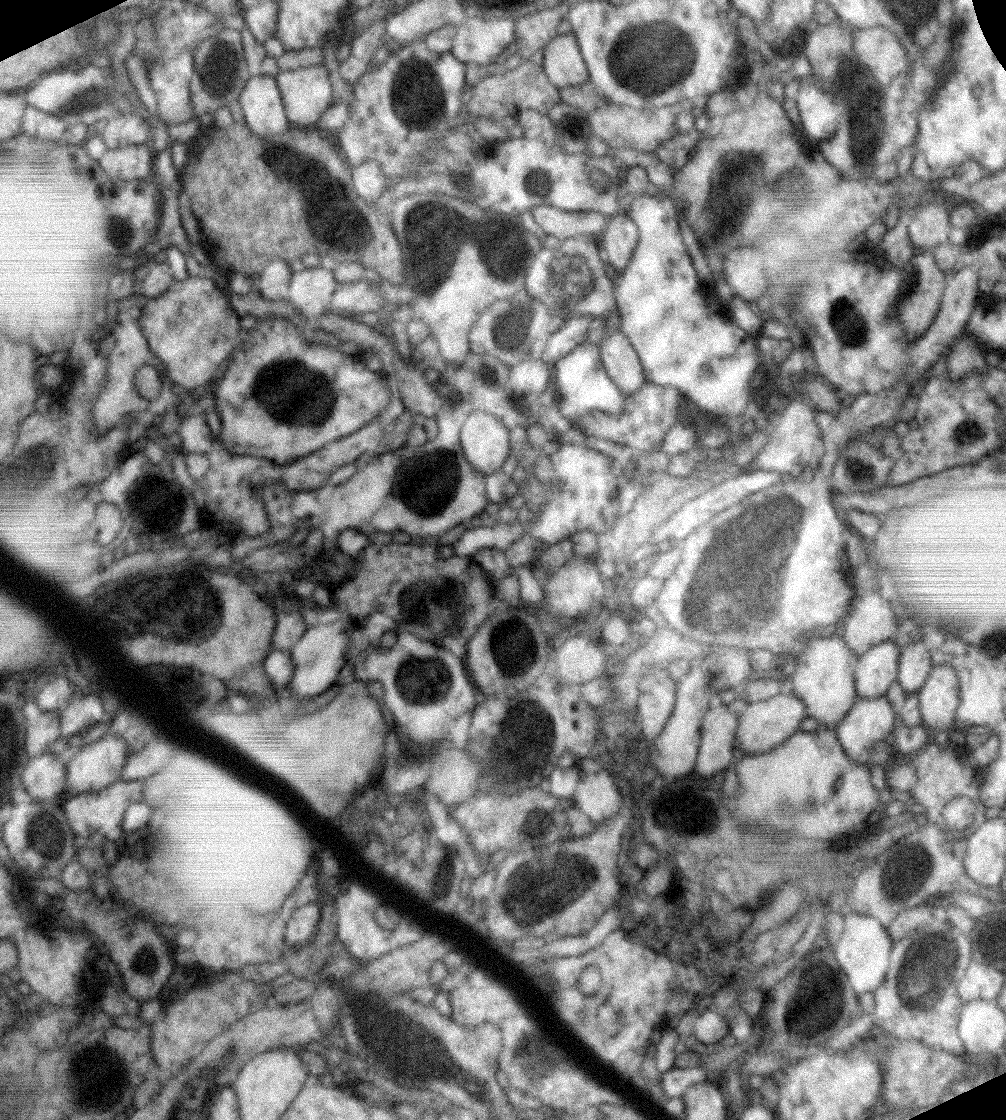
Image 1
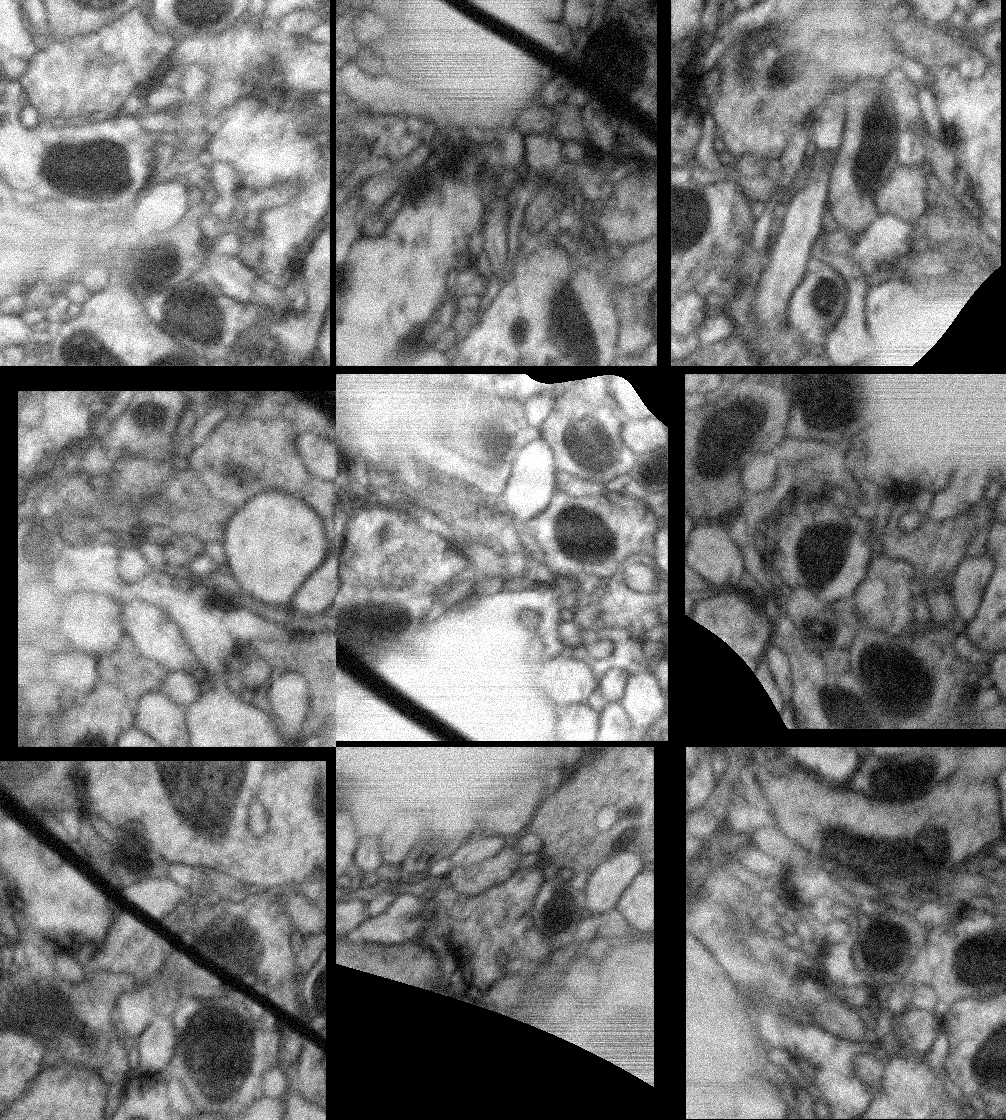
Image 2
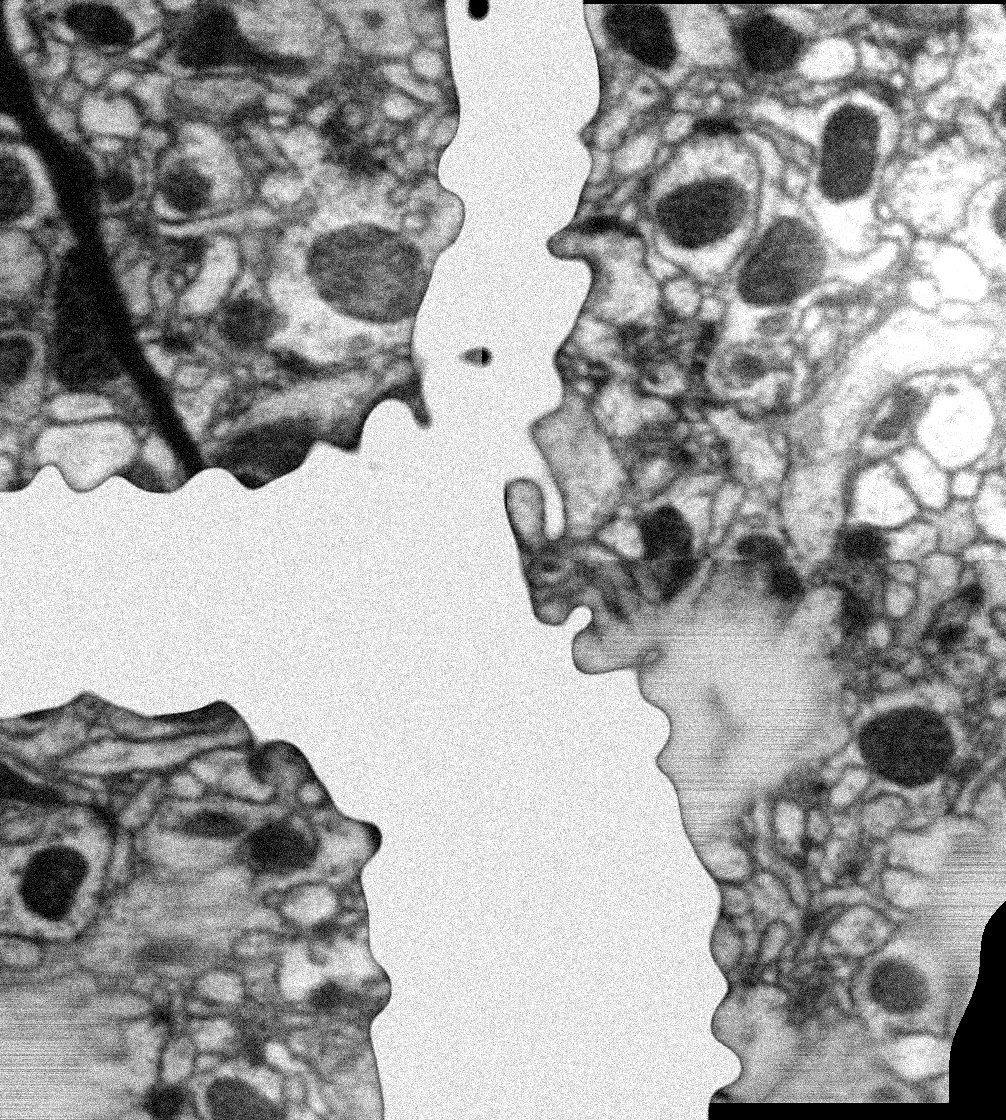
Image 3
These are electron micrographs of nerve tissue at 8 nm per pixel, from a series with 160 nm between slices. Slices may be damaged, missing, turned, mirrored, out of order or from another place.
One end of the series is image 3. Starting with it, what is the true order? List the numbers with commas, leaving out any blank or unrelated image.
3, 2, 1

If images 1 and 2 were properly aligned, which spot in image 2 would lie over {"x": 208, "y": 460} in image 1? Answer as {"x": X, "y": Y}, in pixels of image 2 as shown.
{"x": 936, "y": 999}

